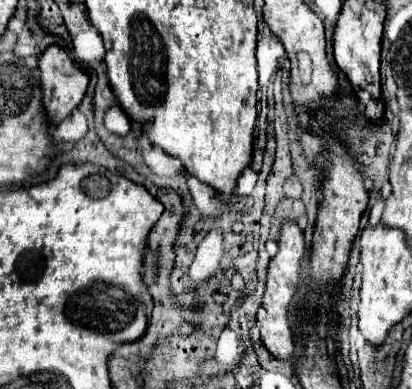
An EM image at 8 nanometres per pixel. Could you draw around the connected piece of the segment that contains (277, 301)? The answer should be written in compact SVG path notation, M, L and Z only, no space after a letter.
M284 221L280 241L278 241L278 253L268 263L266 289L264 289L262 305L260 305L258 317L256 317L258 325L260 325L260 339L262 339L264 347L278 359L288 359L294 353L294 339L292 339L288 315L290 315L292 297L296 295L296 291L302 283L300 265L302 265L304 253L306 253L306 247L304 247L304 237L302 237L300 227L294 221Z

